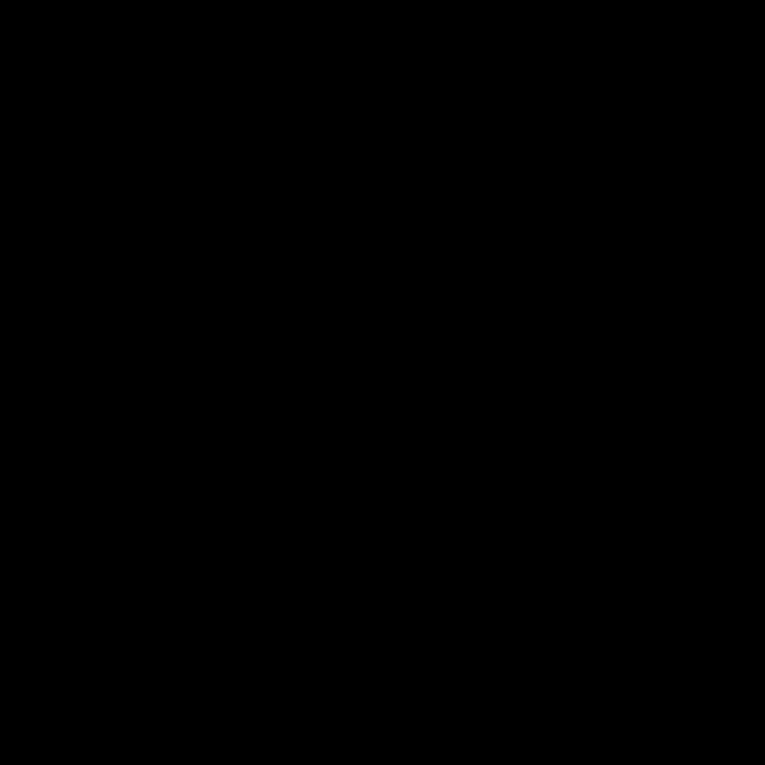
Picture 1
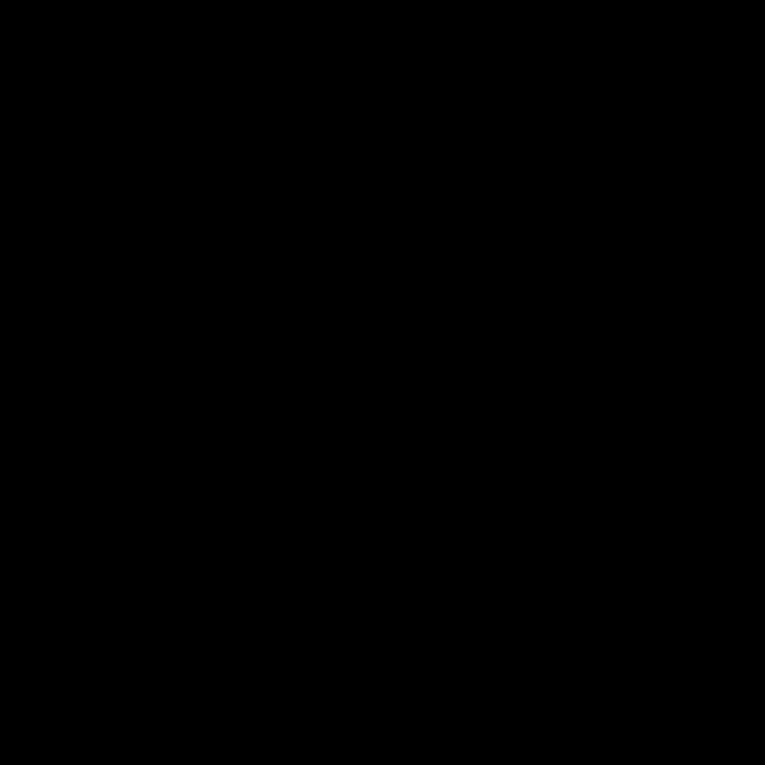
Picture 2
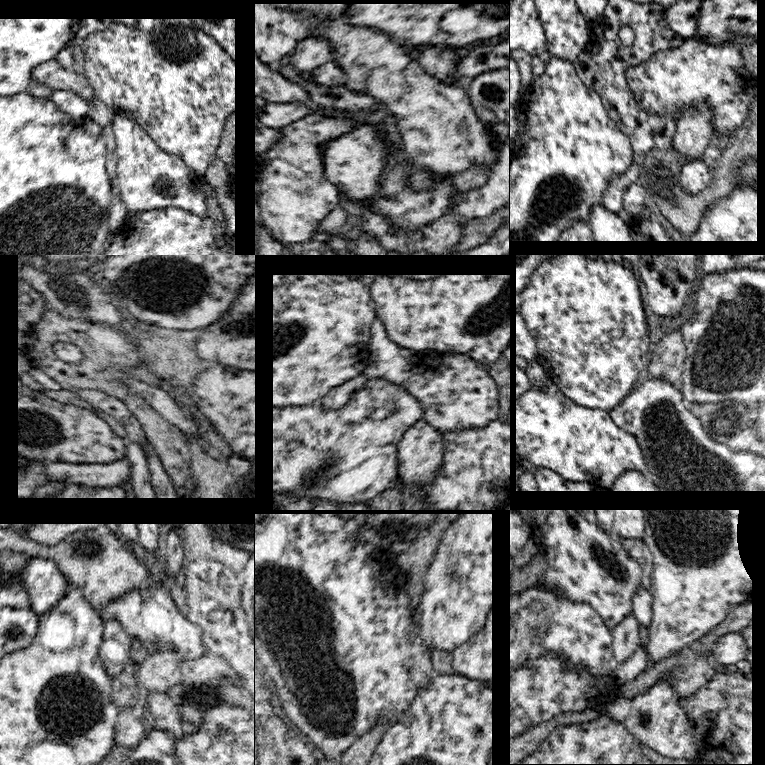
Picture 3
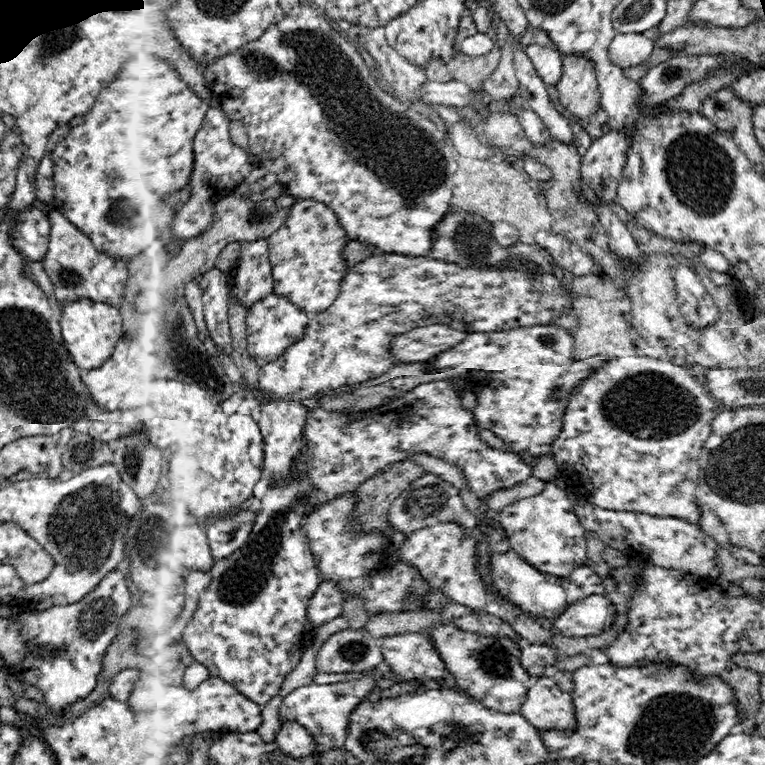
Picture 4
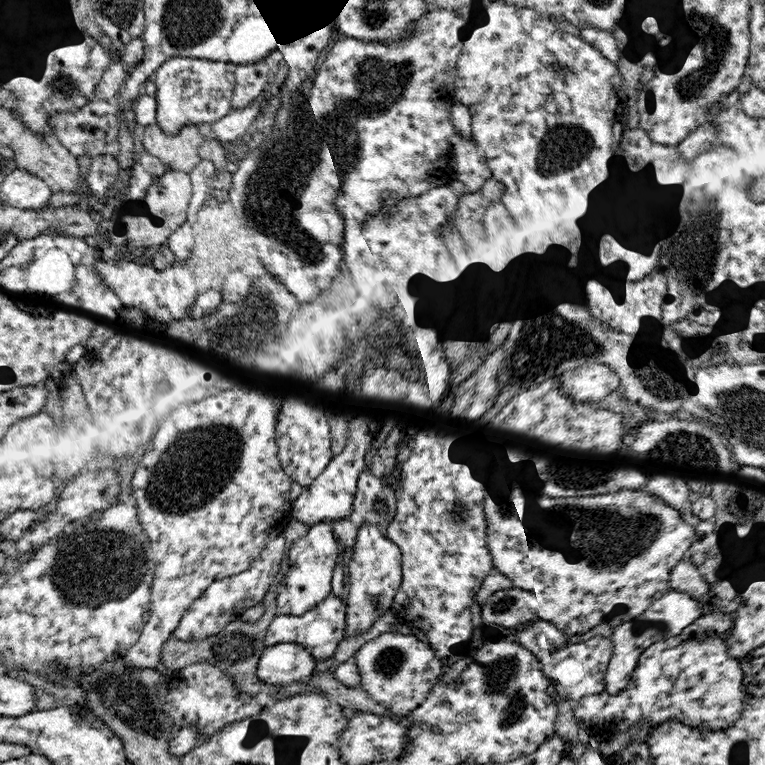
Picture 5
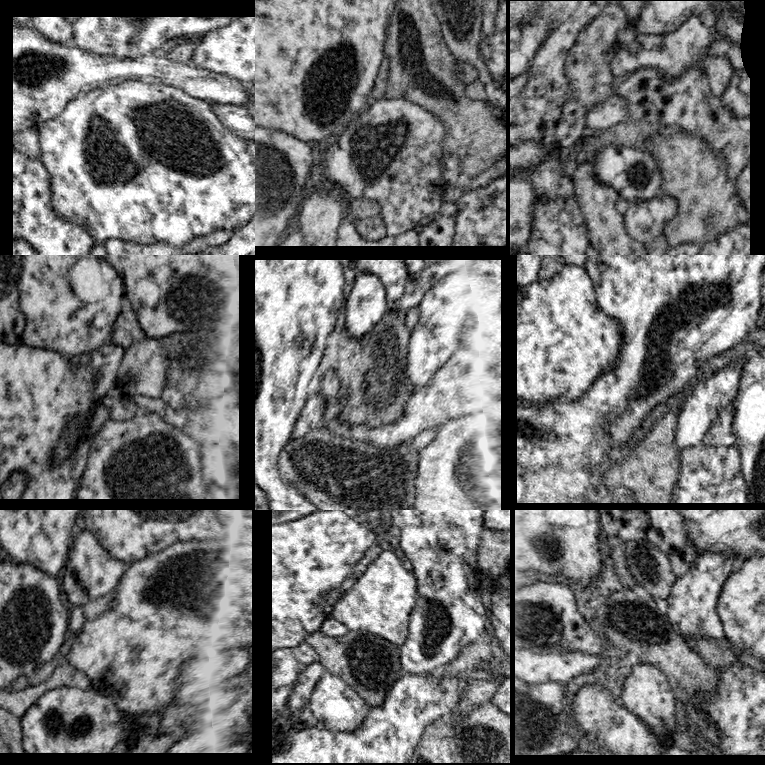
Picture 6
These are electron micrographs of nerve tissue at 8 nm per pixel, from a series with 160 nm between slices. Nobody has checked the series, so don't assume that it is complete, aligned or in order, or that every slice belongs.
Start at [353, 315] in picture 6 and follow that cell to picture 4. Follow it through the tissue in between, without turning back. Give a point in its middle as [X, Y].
[590, 616]

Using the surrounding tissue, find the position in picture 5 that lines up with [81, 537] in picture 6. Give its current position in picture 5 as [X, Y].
[563, 637]

